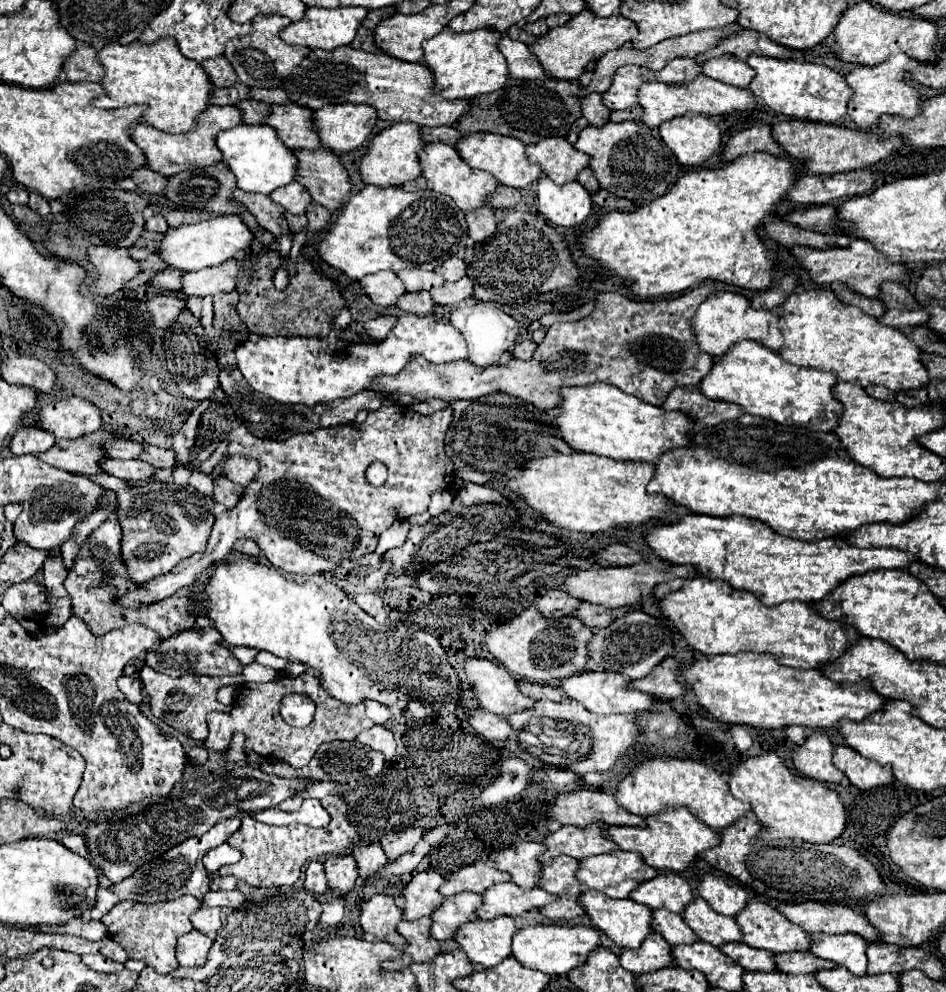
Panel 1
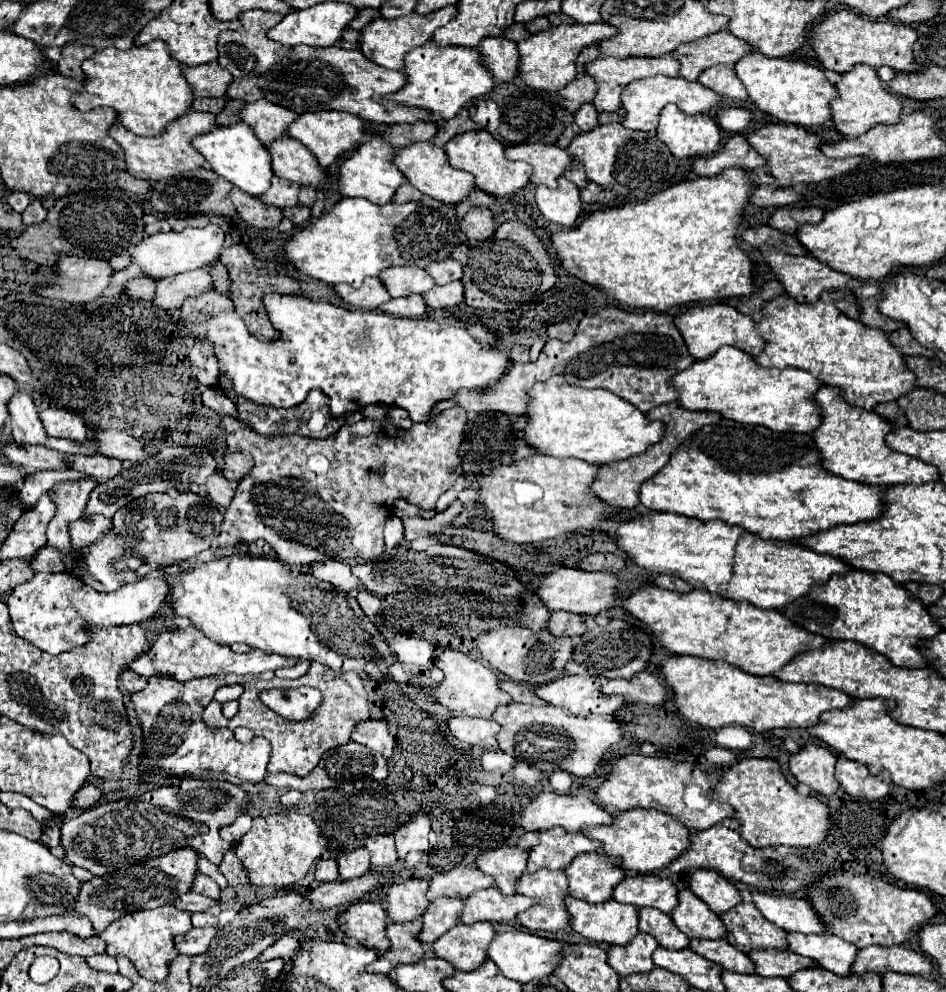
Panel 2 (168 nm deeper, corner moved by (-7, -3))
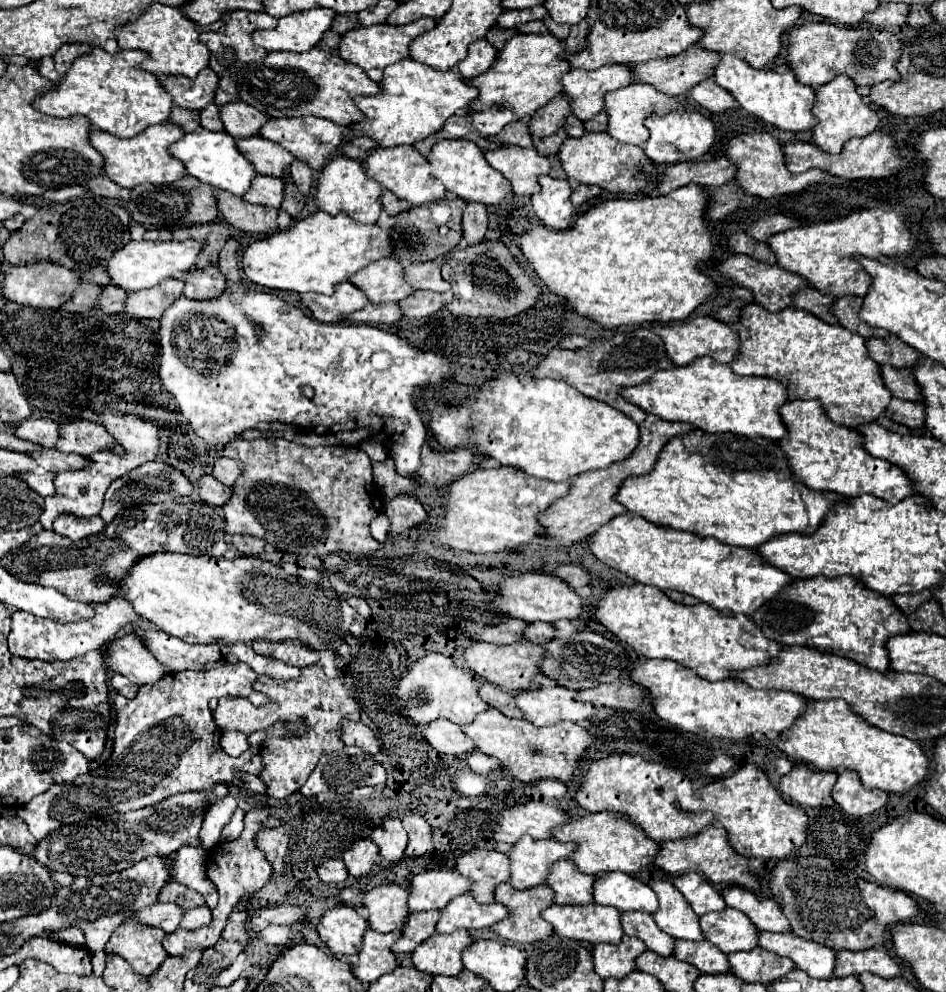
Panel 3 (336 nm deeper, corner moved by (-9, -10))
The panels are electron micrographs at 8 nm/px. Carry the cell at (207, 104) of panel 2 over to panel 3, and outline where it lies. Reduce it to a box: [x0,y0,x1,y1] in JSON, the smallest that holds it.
[170,108,200,132]

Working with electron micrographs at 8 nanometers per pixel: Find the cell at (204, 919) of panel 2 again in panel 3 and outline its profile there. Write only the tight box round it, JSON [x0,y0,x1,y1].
[180,906,212,930]

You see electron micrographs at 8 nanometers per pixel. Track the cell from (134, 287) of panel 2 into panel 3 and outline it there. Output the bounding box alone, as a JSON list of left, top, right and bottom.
[98,286,128,314]

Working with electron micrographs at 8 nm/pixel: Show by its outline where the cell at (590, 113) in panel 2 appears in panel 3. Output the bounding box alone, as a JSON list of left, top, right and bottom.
[564,114,586,138]

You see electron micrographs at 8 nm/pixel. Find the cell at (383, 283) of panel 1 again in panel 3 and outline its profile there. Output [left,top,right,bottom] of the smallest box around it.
[302,282,368,322]

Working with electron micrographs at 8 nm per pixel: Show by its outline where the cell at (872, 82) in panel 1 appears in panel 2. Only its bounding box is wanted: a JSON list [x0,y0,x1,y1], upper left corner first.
[832,65,902,137]

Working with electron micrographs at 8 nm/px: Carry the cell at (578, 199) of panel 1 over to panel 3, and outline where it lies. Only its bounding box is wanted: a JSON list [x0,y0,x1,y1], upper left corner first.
[530,176,572,230]

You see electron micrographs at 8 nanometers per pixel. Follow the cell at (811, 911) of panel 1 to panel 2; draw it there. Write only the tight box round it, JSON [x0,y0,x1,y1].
[752,891,830,935]

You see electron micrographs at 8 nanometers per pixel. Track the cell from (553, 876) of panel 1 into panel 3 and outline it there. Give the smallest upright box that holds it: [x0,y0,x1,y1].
[490,882,552,944]

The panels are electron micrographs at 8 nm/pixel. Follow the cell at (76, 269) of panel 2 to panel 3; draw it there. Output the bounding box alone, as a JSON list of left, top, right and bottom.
[2,260,80,308]

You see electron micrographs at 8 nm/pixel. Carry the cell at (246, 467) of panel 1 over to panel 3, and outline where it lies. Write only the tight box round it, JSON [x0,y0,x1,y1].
[212,456,242,486]

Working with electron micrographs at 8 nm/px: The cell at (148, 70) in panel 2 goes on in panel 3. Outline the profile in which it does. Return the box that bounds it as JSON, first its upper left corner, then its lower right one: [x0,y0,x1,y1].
[32,48,174,138]

